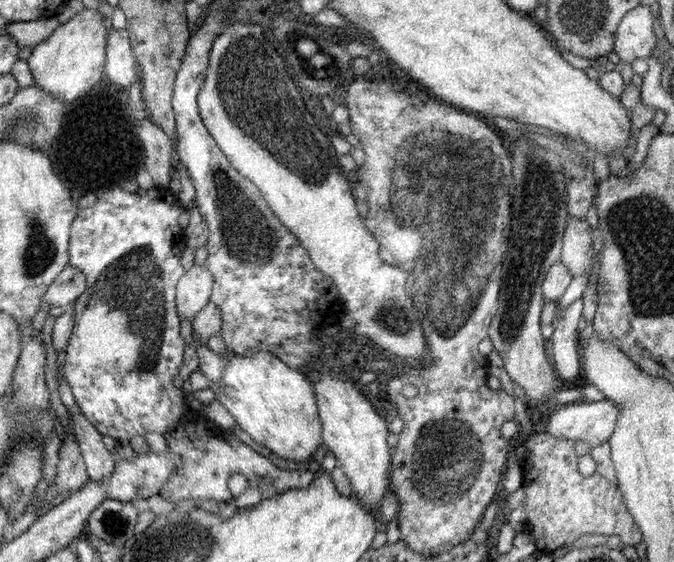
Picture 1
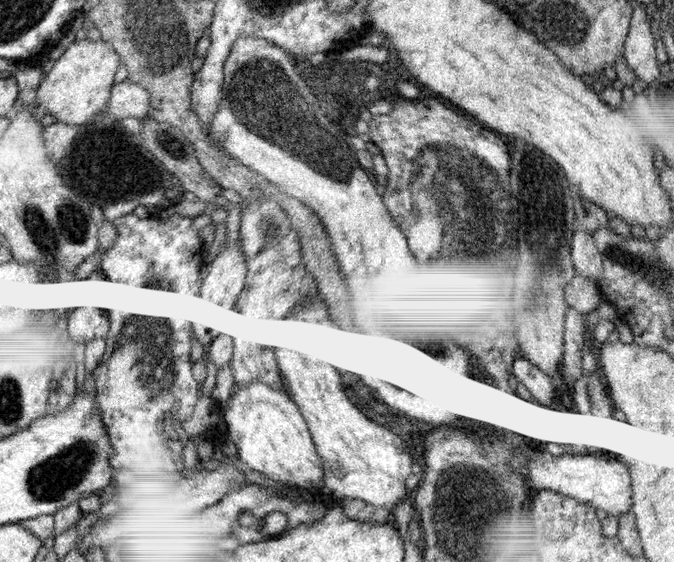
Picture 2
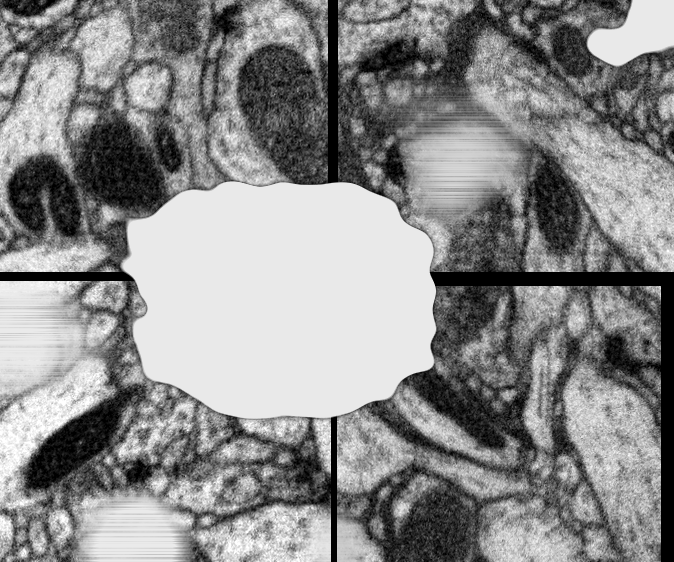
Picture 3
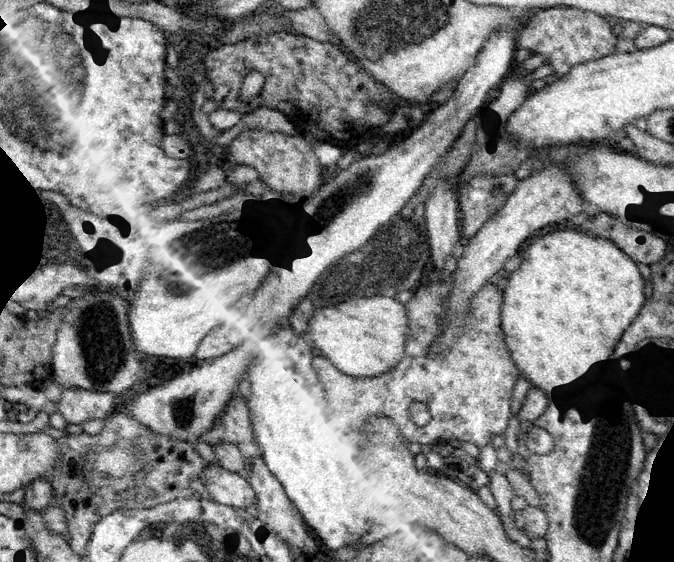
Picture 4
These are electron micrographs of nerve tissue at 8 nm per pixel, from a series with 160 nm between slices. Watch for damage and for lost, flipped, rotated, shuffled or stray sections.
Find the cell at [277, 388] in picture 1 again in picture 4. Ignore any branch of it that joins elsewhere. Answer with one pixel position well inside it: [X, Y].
[366, 335]

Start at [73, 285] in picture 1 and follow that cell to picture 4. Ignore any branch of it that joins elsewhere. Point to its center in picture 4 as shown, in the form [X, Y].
[235, 425]

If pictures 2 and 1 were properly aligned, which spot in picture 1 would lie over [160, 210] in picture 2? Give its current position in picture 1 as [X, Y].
[143, 200]

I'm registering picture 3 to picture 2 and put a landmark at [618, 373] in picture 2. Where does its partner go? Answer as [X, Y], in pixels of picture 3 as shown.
[587, 417]

